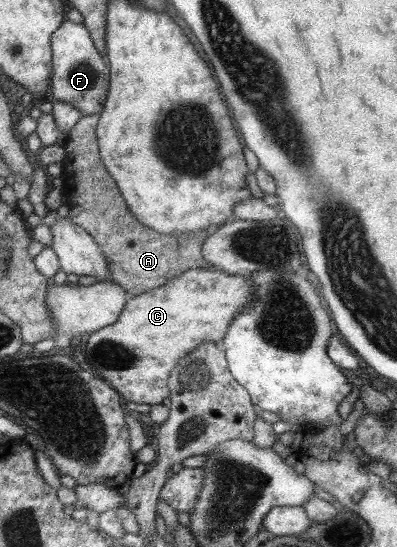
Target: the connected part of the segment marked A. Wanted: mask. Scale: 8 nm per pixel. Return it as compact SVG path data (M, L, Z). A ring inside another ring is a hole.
M98 113L82 115L61 143L66 153L61 161L64 202L68 206L66 220L81 226L94 238L111 268L111 281L125 290L128 300L167 284L171 278L187 270L203 268L206 261L201 255L201 246L206 240L208 230L173 236L157 233L135 219L100 159L95 135L99 116Z

